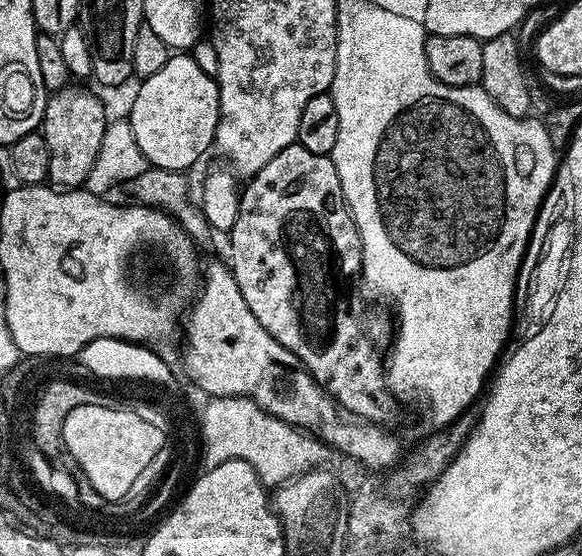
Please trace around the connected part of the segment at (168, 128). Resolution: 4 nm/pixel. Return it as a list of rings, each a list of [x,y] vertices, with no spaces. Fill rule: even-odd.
[[[177,53],[159,73],[141,80],[139,97],[127,120],[149,165],[185,173],[192,163],[200,161],[208,147],[210,150],[214,146],[220,116],[216,78],[203,73],[192,54]]]

